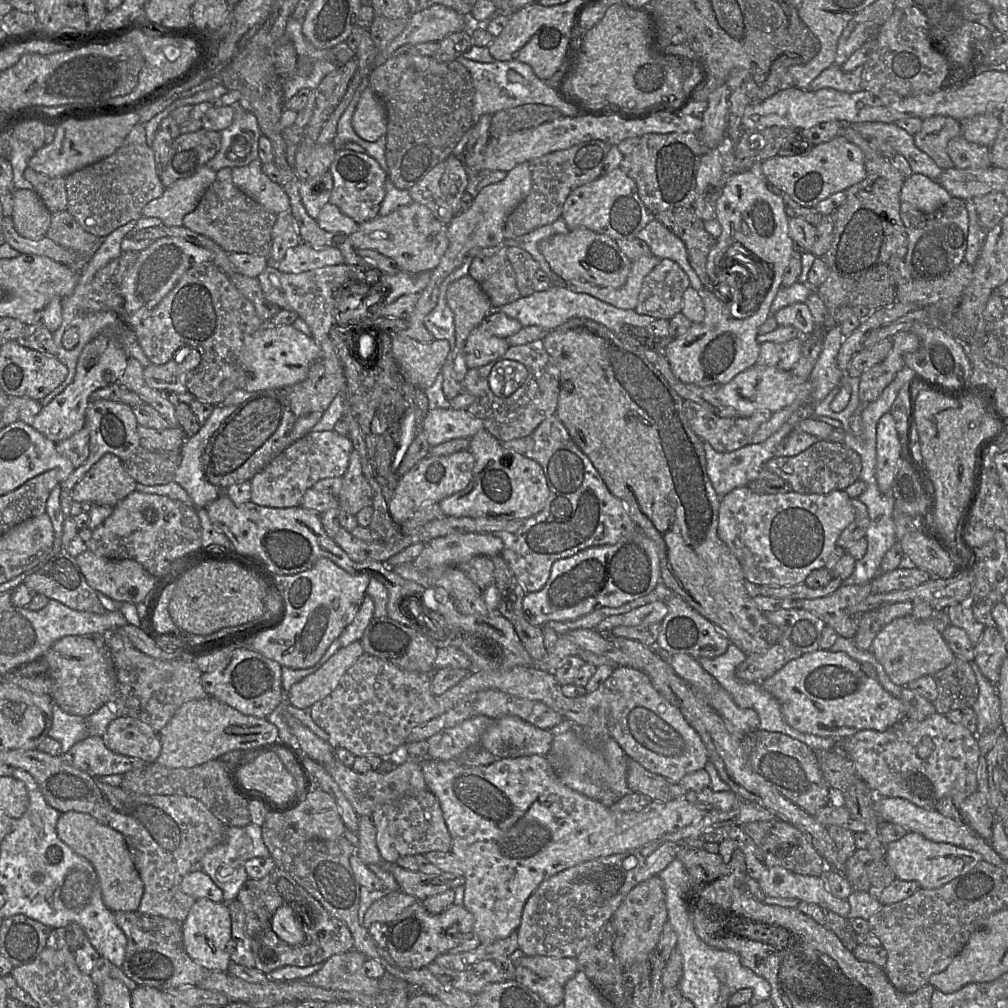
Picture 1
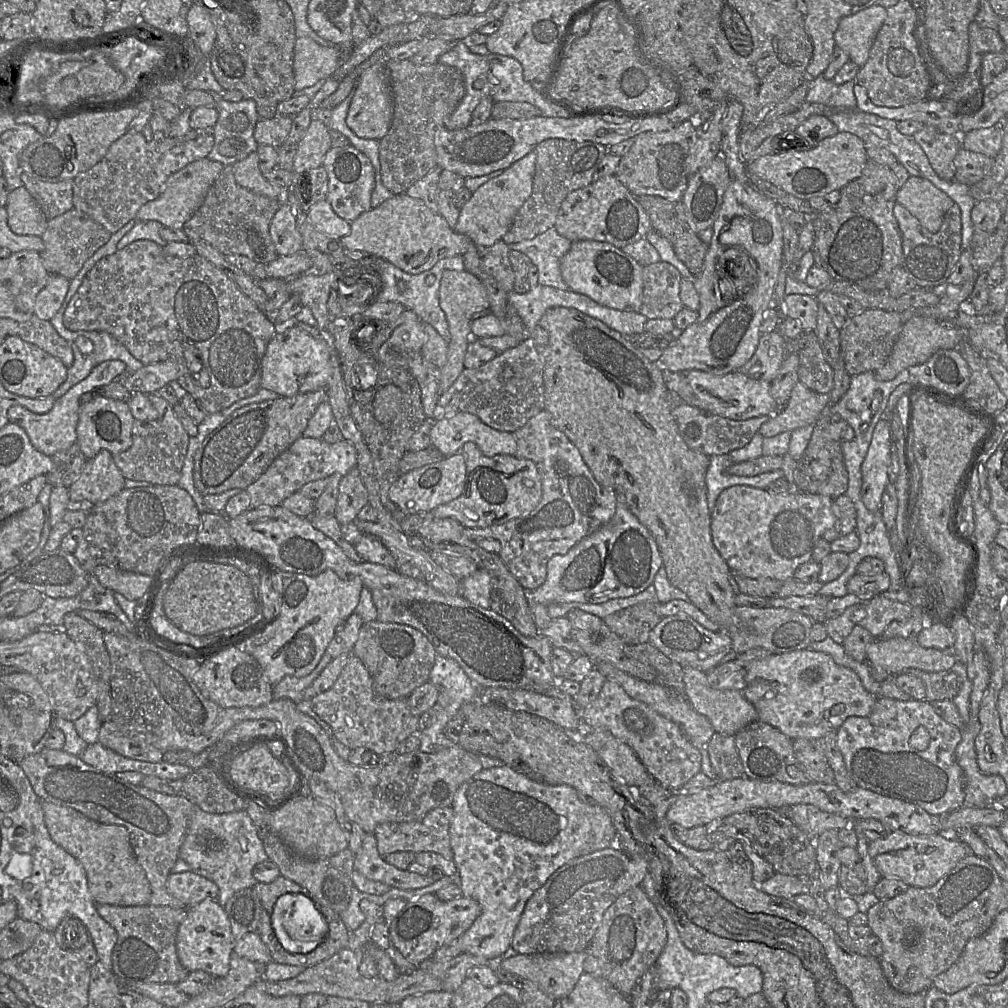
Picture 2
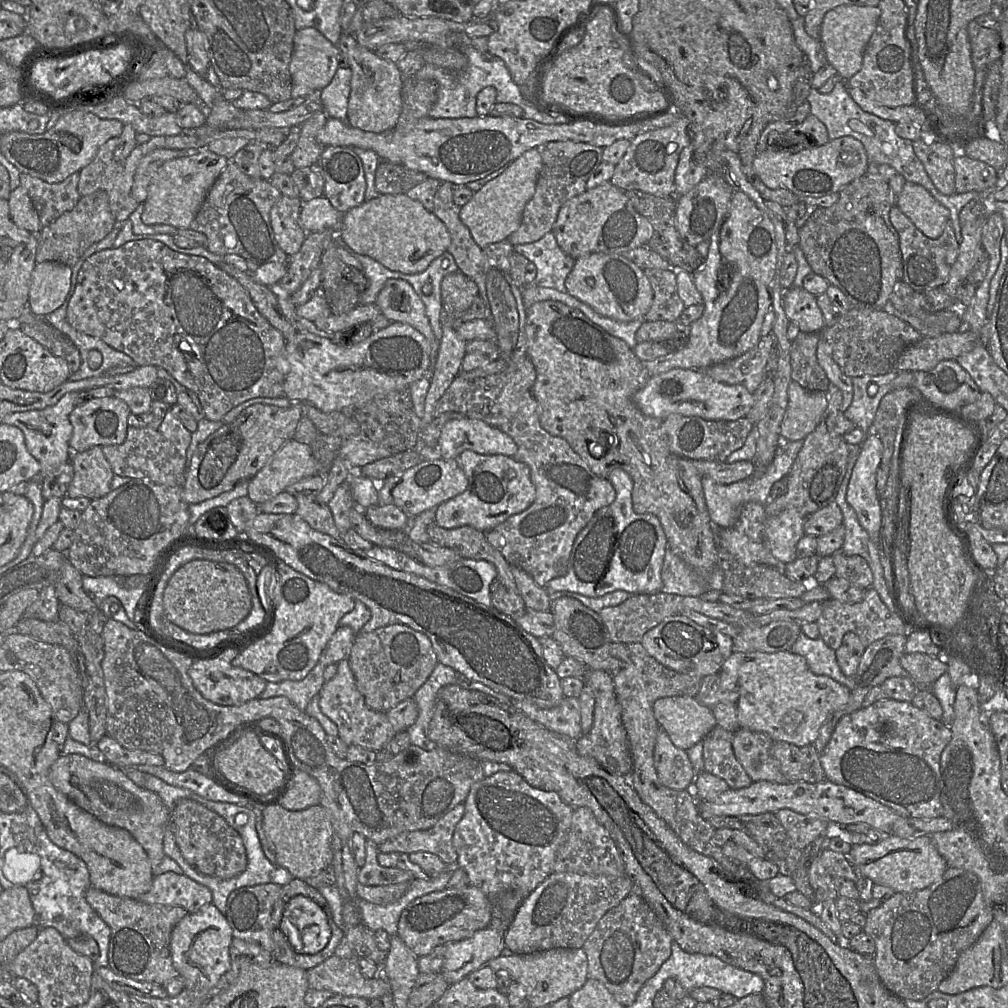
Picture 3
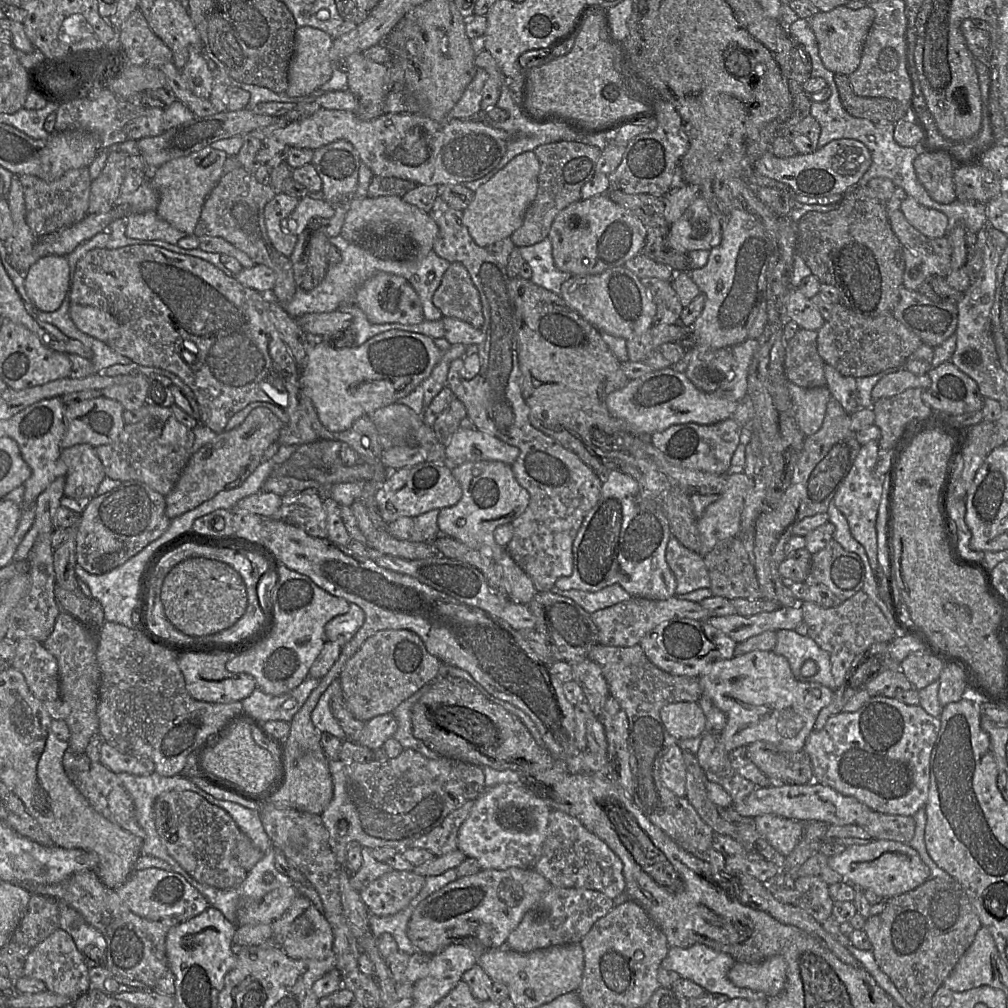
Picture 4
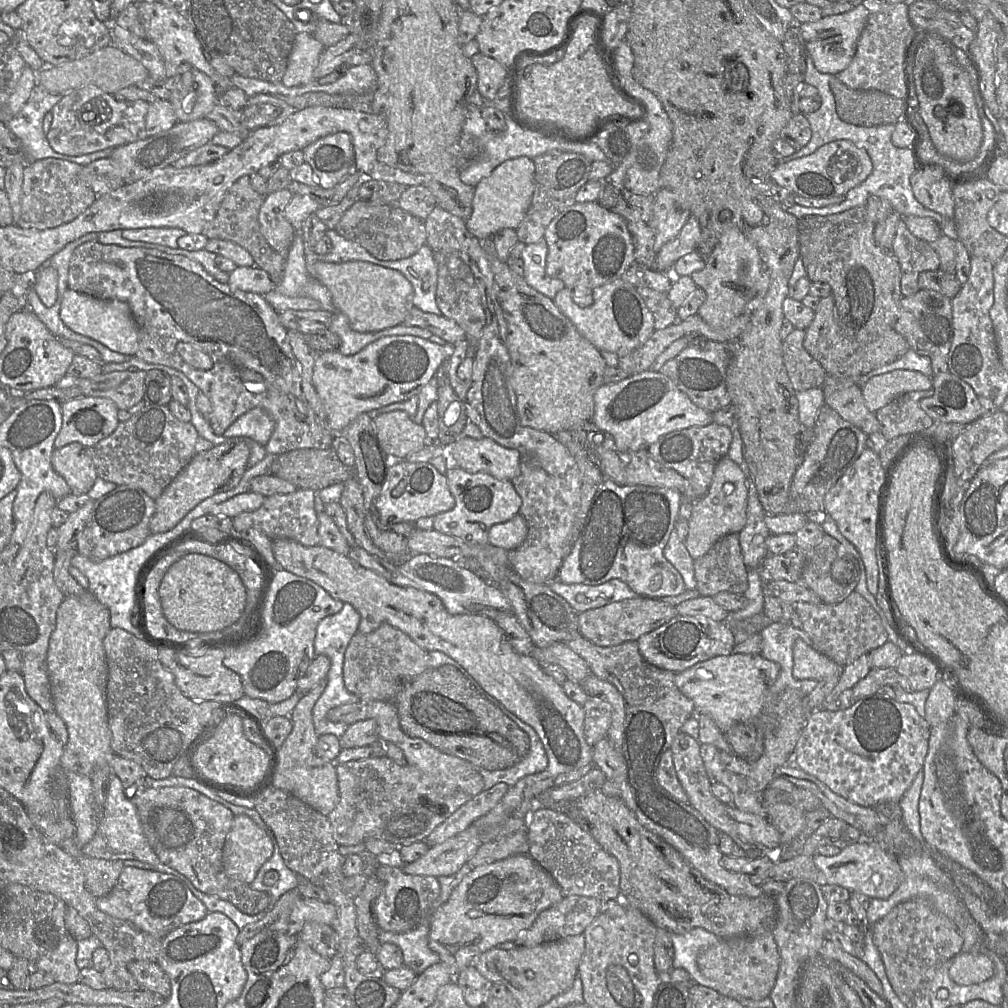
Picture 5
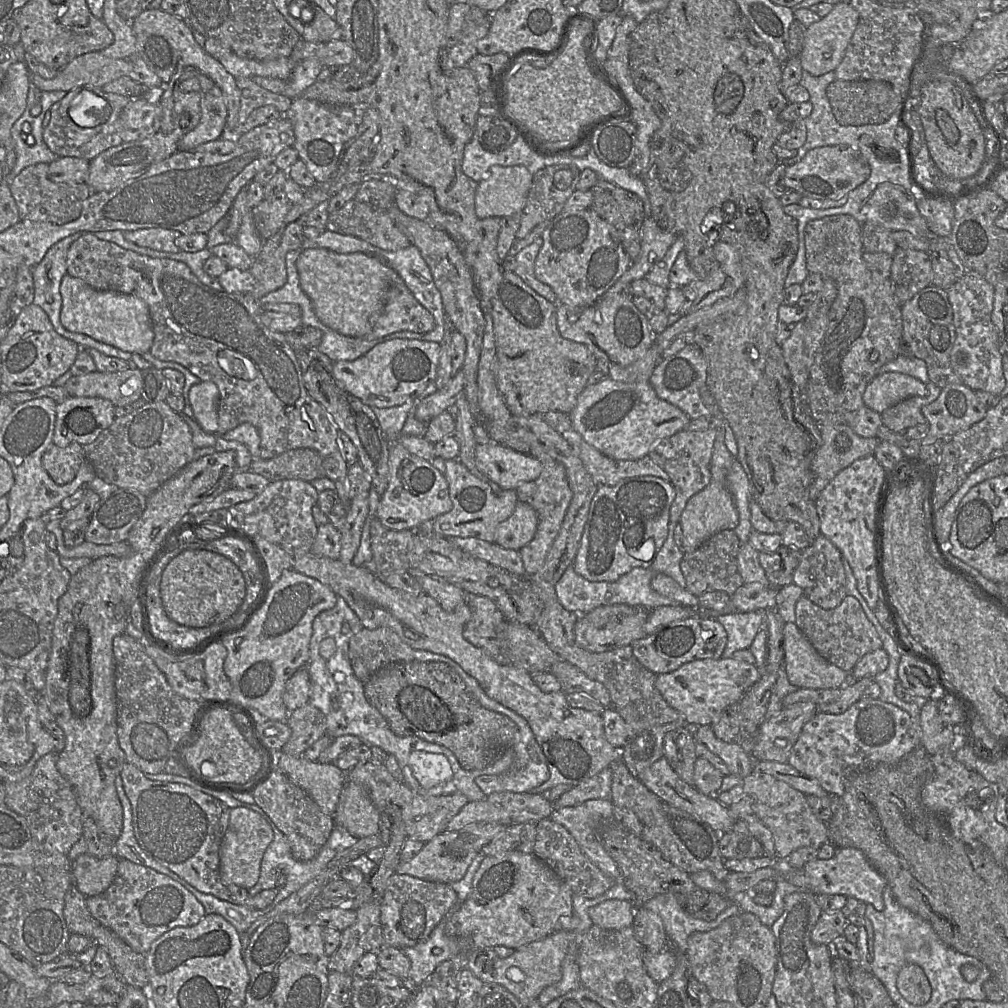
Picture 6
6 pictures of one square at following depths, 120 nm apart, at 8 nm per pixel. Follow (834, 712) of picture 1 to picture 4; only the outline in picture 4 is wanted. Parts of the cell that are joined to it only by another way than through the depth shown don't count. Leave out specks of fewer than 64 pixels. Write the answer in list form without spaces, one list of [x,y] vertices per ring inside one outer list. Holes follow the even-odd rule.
[[[756,650],[731,659],[716,660],[698,678],[702,695],[708,697],[727,717],[726,726],[719,735],[727,753],[755,741],[769,742],[783,752],[794,753],[803,750],[819,712],[829,705],[834,697],[834,689],[816,682],[798,681],[788,660],[773,651]]]

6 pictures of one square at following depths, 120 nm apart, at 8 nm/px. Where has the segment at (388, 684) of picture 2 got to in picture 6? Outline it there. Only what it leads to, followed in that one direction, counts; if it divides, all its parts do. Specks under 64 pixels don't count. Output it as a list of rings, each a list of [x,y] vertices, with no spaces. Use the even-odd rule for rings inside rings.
[[[363,627],[359,632],[353,634],[349,640],[348,656],[354,675],[362,683],[387,665],[415,660],[414,649],[389,627],[379,627],[373,630]],[[310,703],[290,712],[287,723],[291,735],[281,751],[291,756],[302,756],[308,747],[325,735],[325,721],[325,715]]]

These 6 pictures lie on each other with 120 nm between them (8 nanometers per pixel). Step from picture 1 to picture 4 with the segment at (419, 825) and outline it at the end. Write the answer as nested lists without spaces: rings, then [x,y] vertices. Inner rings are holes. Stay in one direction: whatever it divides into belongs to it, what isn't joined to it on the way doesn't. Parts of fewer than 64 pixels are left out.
[[[475,800],[465,802],[451,812],[443,822],[429,833],[414,840],[408,848],[426,849],[435,856],[442,856],[458,849],[458,832],[468,817]]]

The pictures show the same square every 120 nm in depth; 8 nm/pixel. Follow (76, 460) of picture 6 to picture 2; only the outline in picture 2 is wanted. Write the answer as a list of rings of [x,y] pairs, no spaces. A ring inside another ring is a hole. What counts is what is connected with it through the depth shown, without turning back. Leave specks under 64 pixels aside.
[[[101,450],[86,461],[79,477],[68,488],[69,499],[88,500],[93,504],[103,502],[124,489],[124,481],[113,454]]]

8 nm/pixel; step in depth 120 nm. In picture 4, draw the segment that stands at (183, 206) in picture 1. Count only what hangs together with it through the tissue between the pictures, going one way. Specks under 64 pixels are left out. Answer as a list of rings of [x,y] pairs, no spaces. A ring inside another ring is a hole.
[[[209,145],[152,171],[148,180],[159,195],[157,215],[186,235],[194,234],[205,200],[223,176],[223,165],[228,157],[226,152]]]

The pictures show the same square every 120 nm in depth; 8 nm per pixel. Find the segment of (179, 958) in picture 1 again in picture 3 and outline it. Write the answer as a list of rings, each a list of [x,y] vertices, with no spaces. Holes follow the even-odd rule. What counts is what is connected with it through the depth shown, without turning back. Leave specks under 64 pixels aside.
[[[89,887],[86,901],[111,930],[108,967],[116,974],[137,981],[165,985],[179,973],[173,966],[170,937],[175,925],[188,912],[179,906],[145,904]]]

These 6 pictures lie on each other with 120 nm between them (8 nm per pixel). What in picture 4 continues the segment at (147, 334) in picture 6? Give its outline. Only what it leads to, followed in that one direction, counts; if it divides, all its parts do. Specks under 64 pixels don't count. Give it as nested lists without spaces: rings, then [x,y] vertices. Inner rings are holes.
[[[71,304],[69,315],[76,327],[104,343],[118,337],[118,322],[109,313],[92,306]]]

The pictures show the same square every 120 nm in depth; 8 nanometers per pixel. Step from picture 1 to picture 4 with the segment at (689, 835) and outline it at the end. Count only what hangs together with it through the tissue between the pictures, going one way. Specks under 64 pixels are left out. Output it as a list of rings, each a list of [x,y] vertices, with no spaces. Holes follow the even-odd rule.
[[[552,886],[525,913],[519,925],[509,934],[505,946],[518,953],[529,953],[550,946],[580,943],[592,925],[614,906],[613,899],[596,890]]]

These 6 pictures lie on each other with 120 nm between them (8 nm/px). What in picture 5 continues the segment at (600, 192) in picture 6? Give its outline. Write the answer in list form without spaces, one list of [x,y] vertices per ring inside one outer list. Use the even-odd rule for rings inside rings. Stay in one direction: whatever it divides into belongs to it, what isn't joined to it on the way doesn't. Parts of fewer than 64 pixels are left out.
[[[604,182],[597,200],[600,206],[621,216],[634,245],[635,264],[655,268],[655,218],[653,194],[634,194]]]

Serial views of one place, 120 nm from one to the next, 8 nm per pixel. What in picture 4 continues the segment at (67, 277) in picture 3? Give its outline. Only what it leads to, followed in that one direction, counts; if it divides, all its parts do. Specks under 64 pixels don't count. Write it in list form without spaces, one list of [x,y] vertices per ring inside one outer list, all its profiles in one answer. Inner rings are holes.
[[[66,256],[40,258],[24,274],[25,290],[36,308],[54,312],[62,304],[68,289],[70,267]]]

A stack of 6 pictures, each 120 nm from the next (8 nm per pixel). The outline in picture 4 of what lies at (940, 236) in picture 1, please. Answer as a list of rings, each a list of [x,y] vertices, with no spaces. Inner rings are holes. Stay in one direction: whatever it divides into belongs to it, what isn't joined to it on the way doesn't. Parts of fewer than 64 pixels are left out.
[[[900,210],[888,216],[892,231],[898,238],[904,256],[905,269],[903,273],[903,286],[909,290],[917,291],[918,288],[931,276],[946,278],[950,272],[952,247],[948,236],[931,239],[917,231],[904,217]]]

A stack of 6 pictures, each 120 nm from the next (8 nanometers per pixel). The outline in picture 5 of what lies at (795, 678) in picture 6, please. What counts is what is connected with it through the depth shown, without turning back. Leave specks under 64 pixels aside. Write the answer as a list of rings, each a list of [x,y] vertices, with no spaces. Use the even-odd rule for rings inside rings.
[[[801,639],[793,646],[792,675],[799,680],[812,679],[822,681],[834,675],[840,675],[841,666],[816,651]]]

